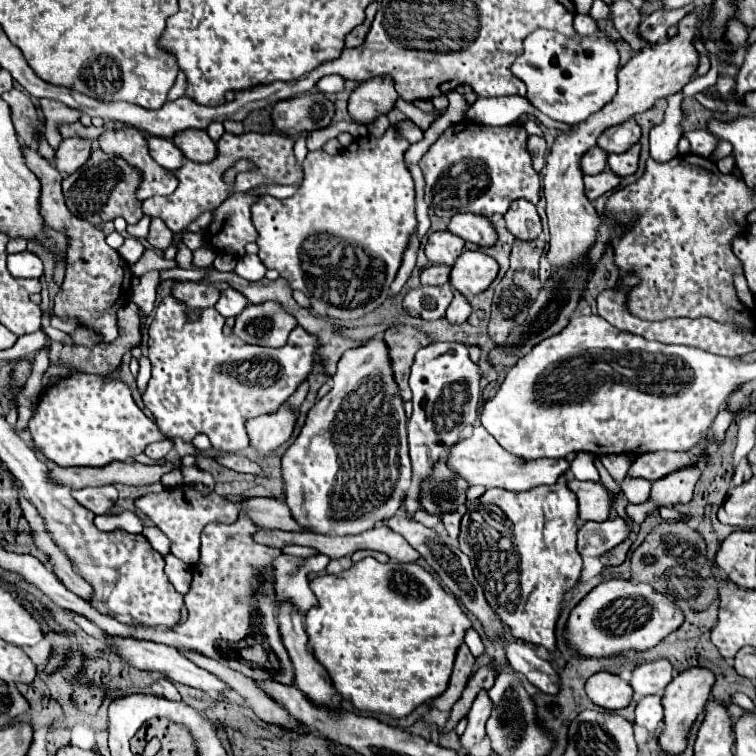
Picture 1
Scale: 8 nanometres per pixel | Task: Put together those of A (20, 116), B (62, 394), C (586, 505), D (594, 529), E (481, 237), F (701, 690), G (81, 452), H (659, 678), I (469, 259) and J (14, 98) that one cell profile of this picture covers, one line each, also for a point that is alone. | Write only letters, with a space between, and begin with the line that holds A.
A J
B G
C
D
E
F
H
I

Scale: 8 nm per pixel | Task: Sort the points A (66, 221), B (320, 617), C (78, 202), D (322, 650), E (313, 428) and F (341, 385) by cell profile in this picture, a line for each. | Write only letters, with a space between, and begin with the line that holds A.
A
B D
C
E F

